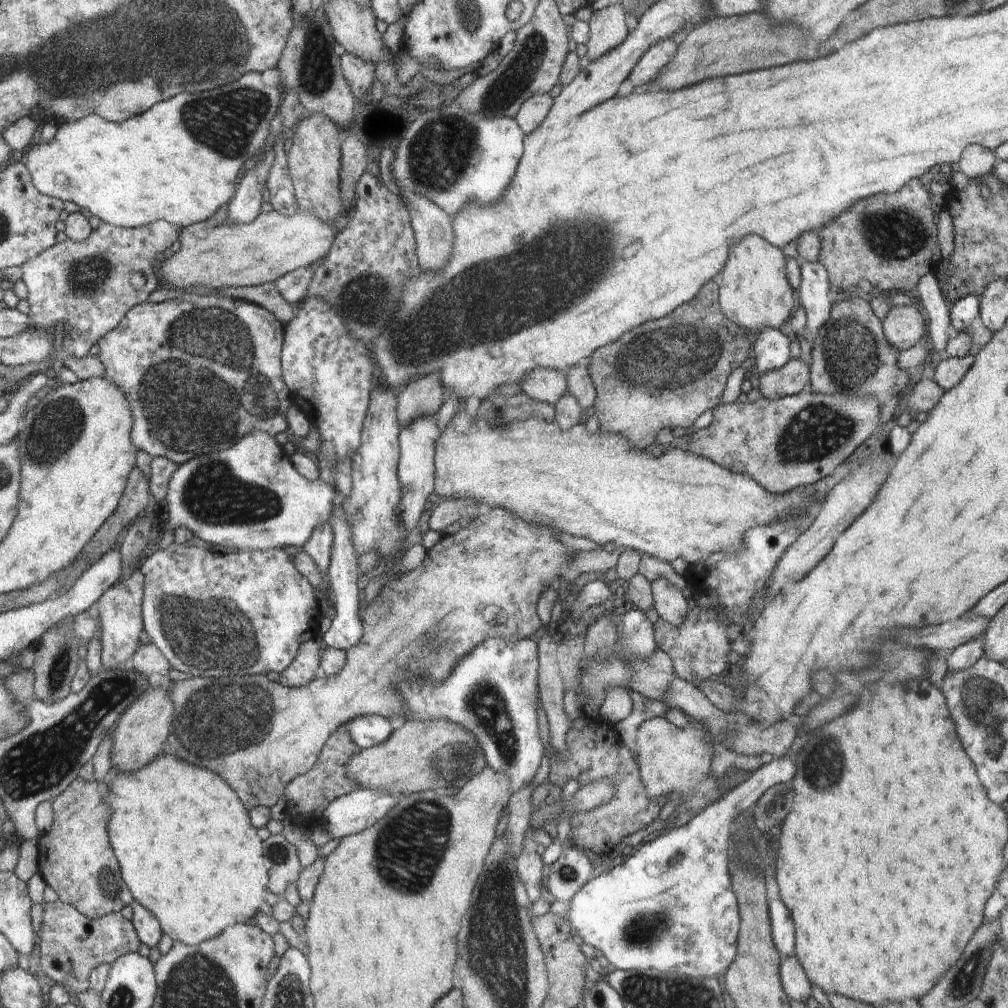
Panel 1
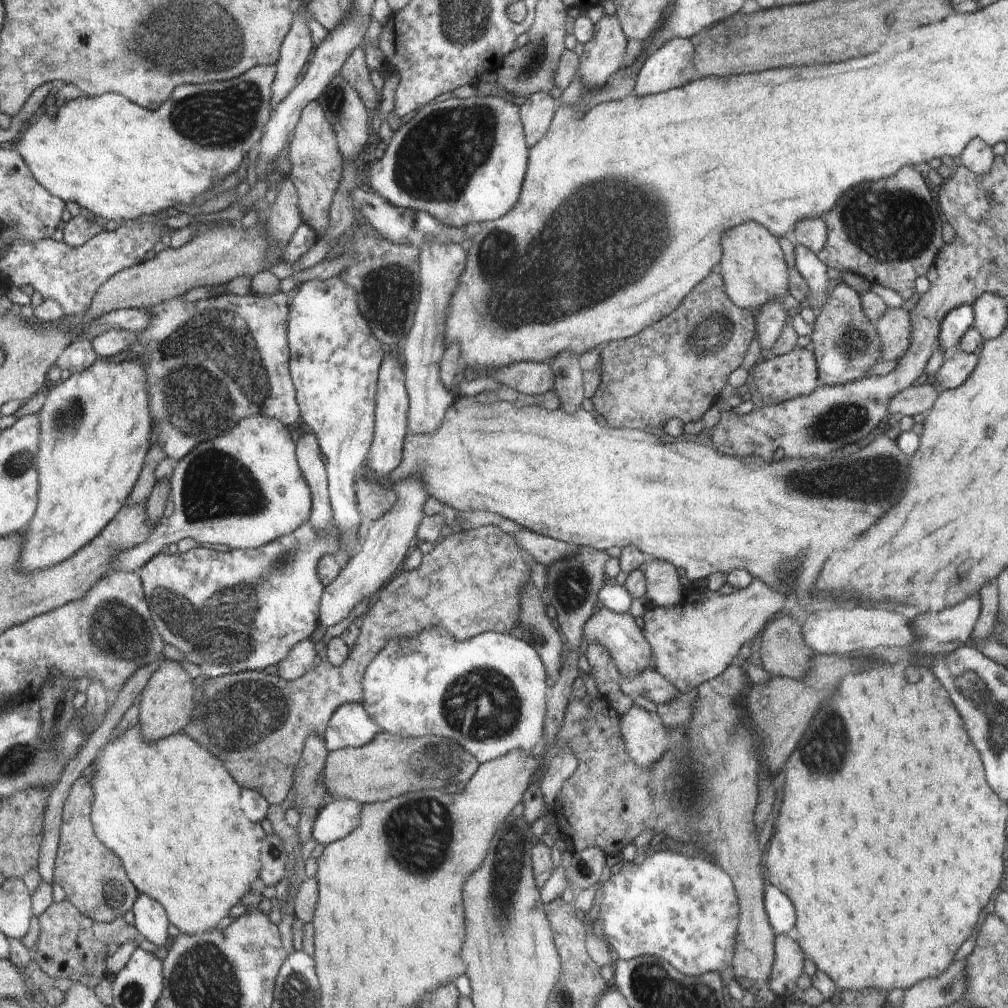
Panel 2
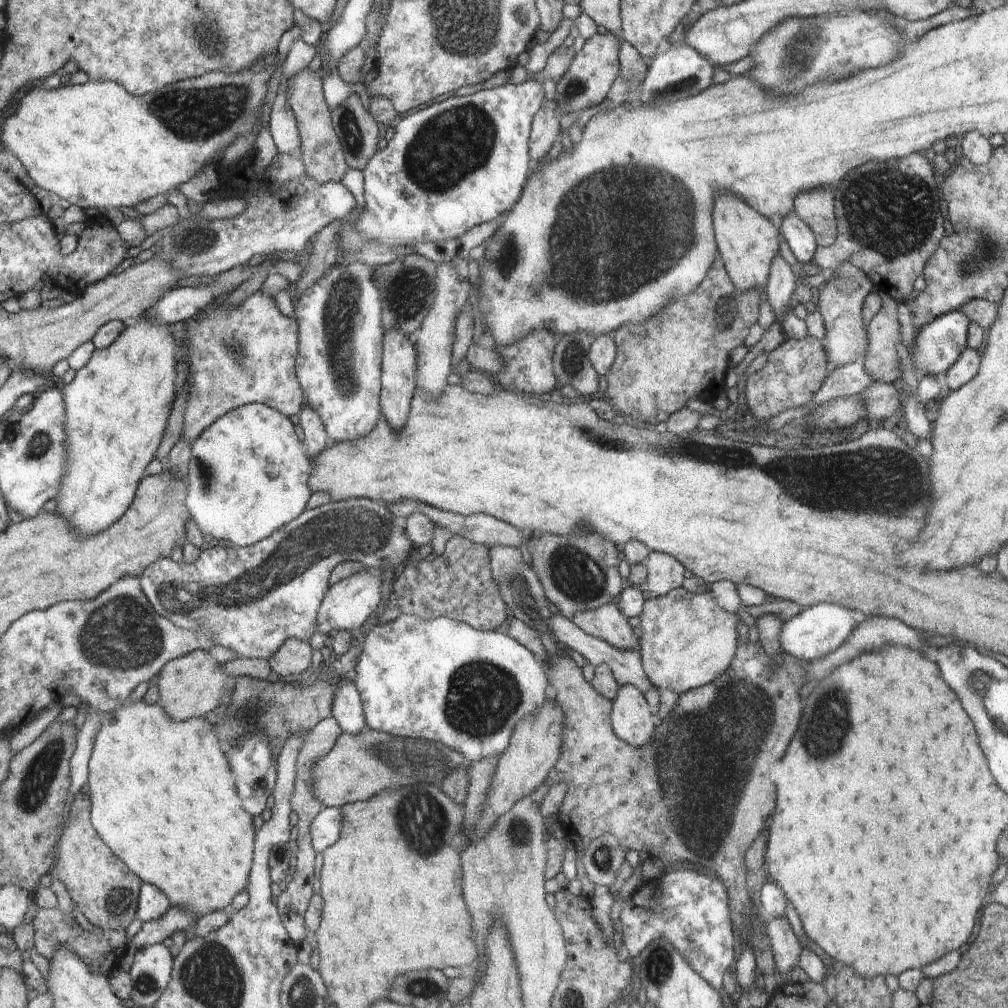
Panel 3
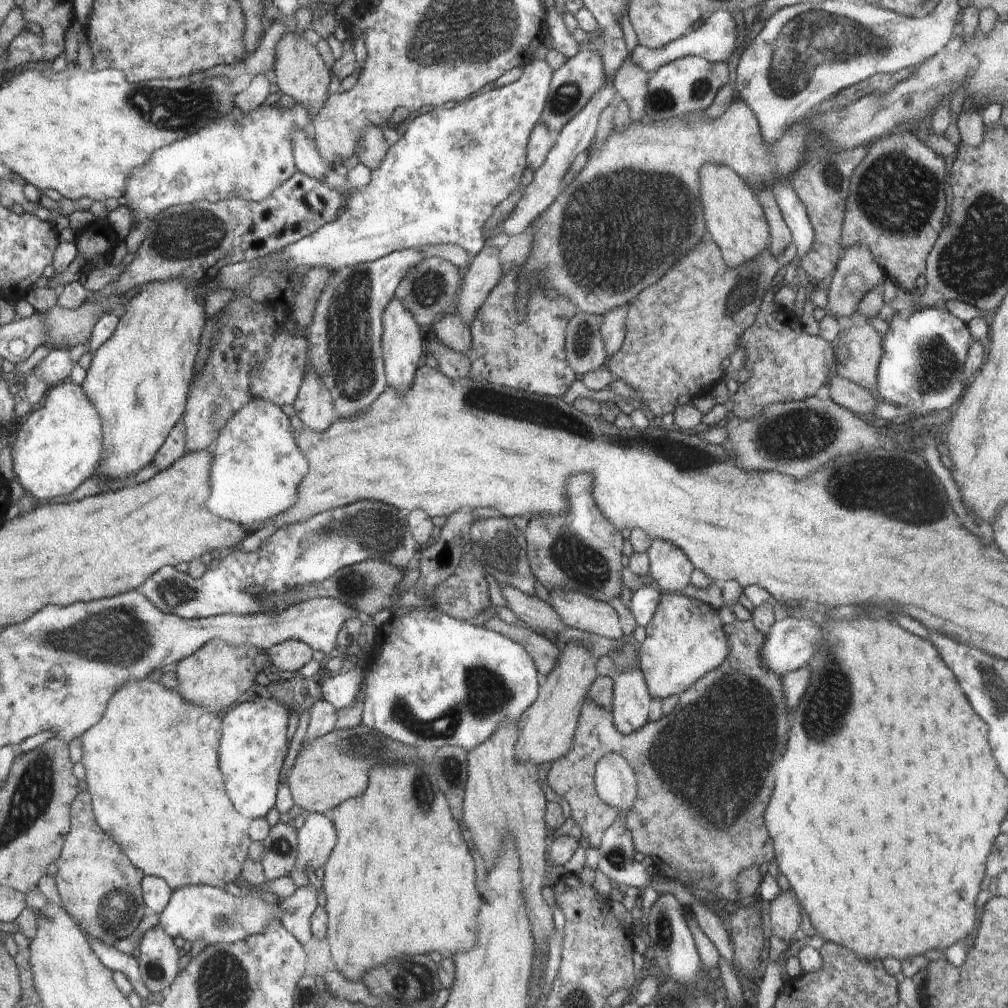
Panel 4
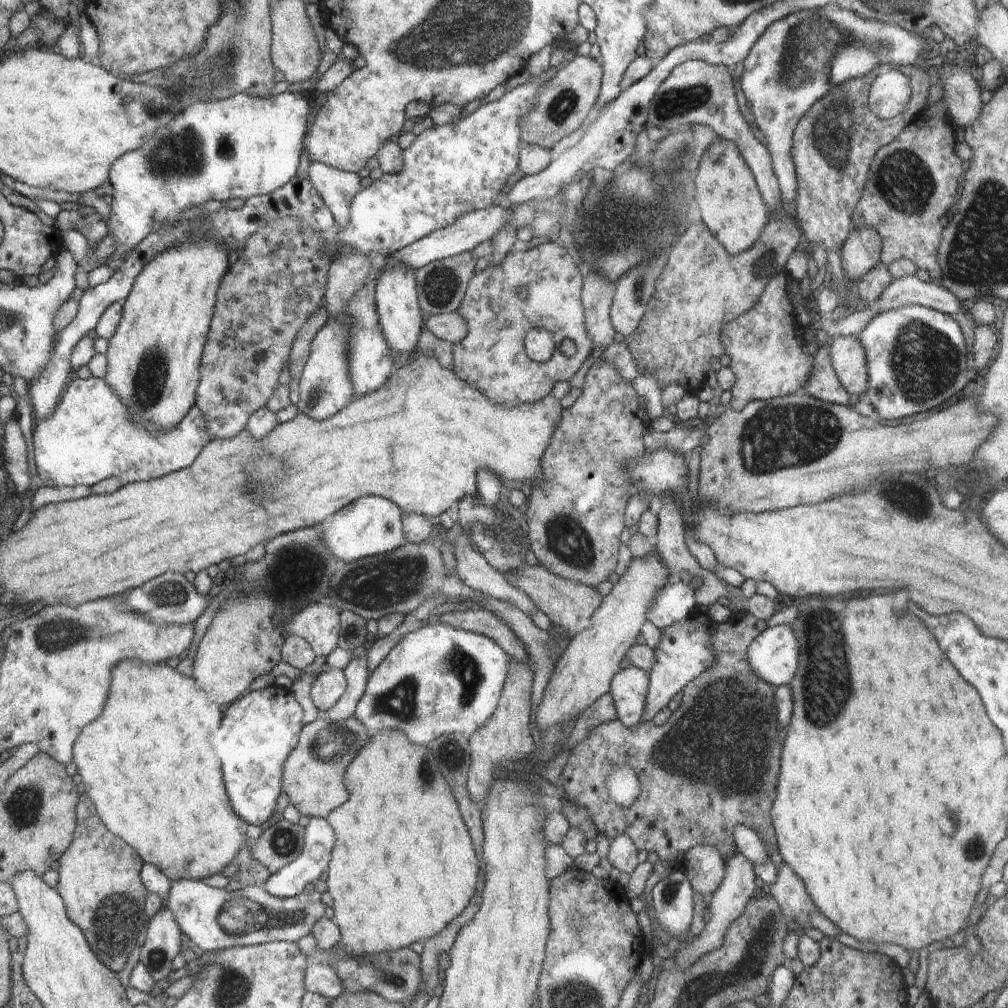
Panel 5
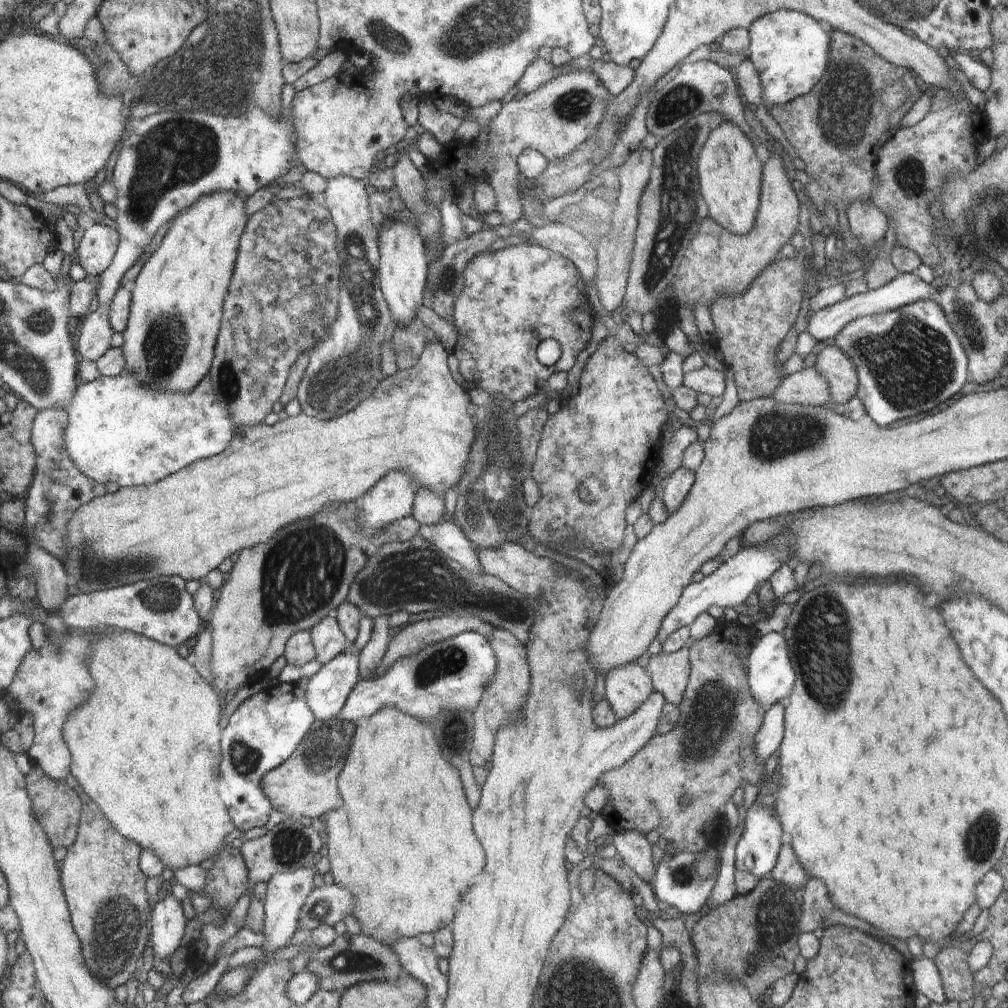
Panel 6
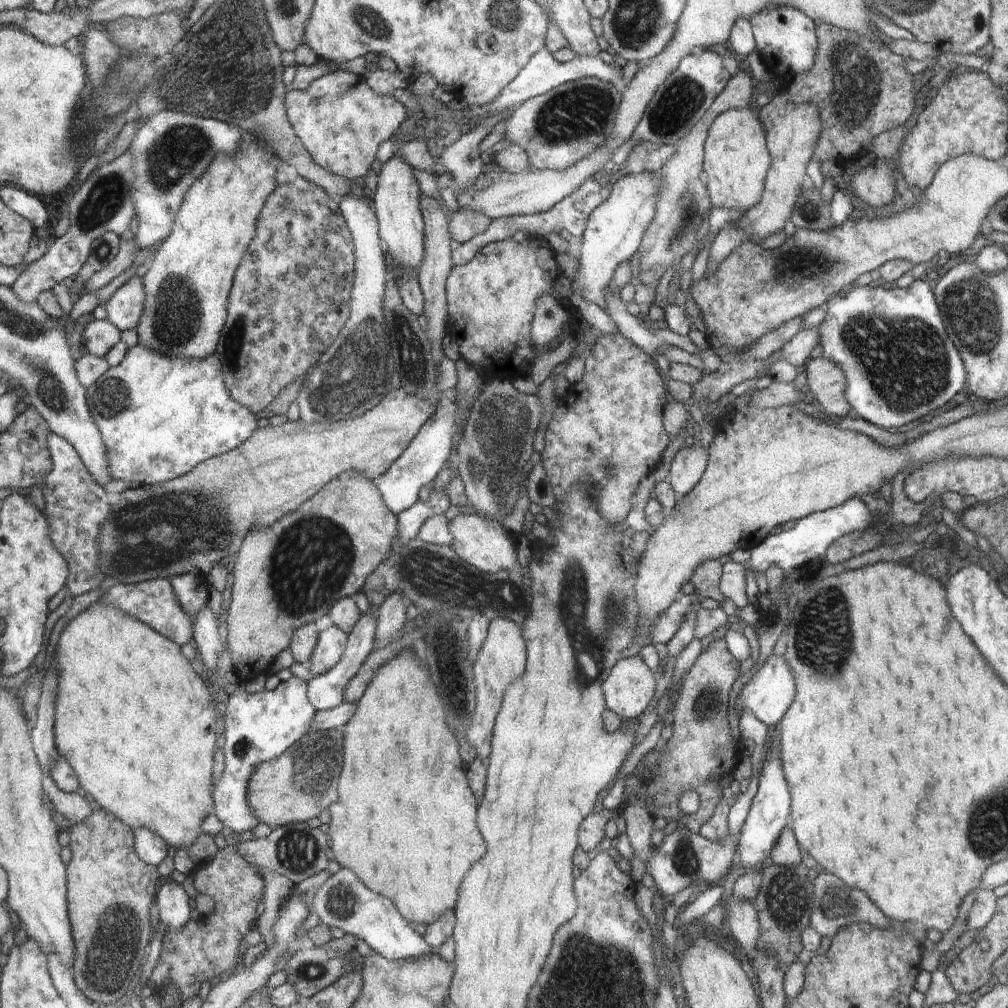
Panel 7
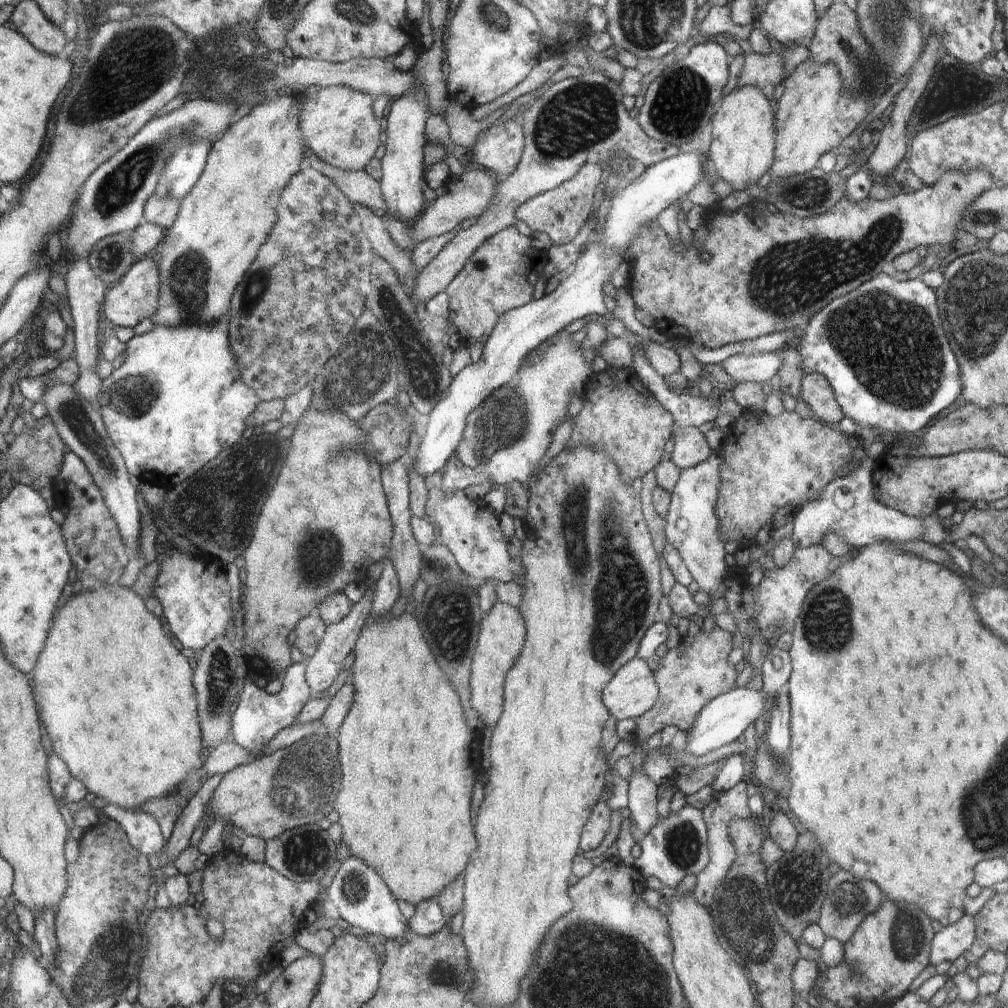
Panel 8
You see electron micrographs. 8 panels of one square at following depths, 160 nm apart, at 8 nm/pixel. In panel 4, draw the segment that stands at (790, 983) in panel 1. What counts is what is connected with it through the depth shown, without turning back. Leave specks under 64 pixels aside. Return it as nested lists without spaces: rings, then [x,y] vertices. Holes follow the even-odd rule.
[[[792,891],[780,892],[780,894],[766,905],[769,911],[769,923],[772,924],[772,932],[778,938],[789,942],[794,938],[798,926],[800,926],[800,914],[802,905]]]

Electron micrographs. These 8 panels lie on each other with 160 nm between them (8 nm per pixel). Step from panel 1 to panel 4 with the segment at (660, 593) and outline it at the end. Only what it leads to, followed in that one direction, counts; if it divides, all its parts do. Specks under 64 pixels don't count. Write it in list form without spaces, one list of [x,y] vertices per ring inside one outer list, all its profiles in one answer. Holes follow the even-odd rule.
[[[654,539],[647,553],[649,574],[659,584],[659,588],[678,593],[688,586],[690,574],[695,566],[684,551],[672,544],[672,541]]]

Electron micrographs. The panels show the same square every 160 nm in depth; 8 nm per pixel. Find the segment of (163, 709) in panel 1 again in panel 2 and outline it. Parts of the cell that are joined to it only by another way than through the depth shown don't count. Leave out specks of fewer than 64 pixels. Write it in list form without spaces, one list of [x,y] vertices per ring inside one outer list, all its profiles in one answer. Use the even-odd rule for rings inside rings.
[[[165,659],[158,665],[146,687],[142,690],[138,705],[138,726],[146,742],[156,742],[184,731],[184,726],[191,720],[191,713],[196,706],[198,688],[192,684],[192,677],[176,661]]]

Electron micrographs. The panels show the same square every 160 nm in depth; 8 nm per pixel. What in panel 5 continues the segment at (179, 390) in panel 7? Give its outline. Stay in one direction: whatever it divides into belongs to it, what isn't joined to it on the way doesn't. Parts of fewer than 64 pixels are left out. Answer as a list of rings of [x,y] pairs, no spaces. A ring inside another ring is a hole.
[[[78,376],[70,382],[63,392],[56,412],[49,419],[34,425],[35,462],[40,481],[48,486],[84,486],[92,487],[100,480],[116,476],[122,484],[147,481],[190,467],[211,442],[213,433],[210,421],[198,405],[188,411],[186,418],[172,428],[163,429],[160,425],[145,421],[129,413],[127,404],[121,396],[104,380],[98,377],[80,379]]]

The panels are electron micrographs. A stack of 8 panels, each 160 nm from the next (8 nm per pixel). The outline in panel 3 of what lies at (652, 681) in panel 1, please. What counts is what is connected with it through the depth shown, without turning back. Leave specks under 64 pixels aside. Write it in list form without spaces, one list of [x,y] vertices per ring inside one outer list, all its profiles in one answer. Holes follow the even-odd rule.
[[[605,604],[600,608],[579,612],[572,618],[586,634],[604,639],[619,649],[634,649],[638,643],[628,618],[615,604]]]

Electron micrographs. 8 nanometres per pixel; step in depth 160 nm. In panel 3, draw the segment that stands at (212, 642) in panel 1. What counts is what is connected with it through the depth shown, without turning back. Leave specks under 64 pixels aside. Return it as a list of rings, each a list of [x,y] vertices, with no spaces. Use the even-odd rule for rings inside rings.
[[[364,497],[346,499],[345,501],[331,500],[329,503],[324,503],[314,509],[304,509],[303,512],[300,513],[300,516],[297,516],[287,525],[274,531],[268,538],[256,544],[244,548],[236,545],[225,548],[224,546],[213,543],[202,548],[201,555],[195,560],[194,564],[187,563],[184,560],[182,562],[175,562],[170,559],[170,557],[158,559],[155,563],[152,563],[150,567],[146,568],[142,575],[138,576],[139,583],[142,585],[144,592],[147,593],[148,600],[151,600],[155,611],[168,617],[168,620],[171,620],[172,624],[178,625],[183,629],[192,629],[193,631],[206,631],[207,633],[212,631],[213,639],[217,642],[217,645],[236,650],[238,653],[237,658],[263,658],[264,660],[268,660],[288,639],[297,638],[300,640],[309,640],[312,637],[312,632],[314,632],[314,628],[317,627],[318,606],[322,606],[320,602],[323,602],[322,598],[326,598],[328,591],[328,576],[331,576],[331,572],[334,571],[340,563],[354,561],[362,563],[368,569],[383,569],[381,572],[381,581],[383,582],[381,593],[385,598],[390,597],[393,593],[393,582],[398,572],[400,572],[404,564],[409,561],[414,554],[412,550],[413,542],[408,538],[405,532],[406,525],[407,518],[404,515],[400,516],[394,514],[391,508],[387,507],[387,504],[384,502],[373,501],[372,499],[366,499]]]

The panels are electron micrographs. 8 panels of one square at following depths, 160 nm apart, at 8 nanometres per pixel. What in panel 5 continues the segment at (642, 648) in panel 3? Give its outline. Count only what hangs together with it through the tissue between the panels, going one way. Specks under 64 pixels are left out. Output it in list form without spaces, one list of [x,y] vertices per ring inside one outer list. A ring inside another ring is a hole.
[[[696,609],[680,624],[673,624],[662,630],[659,645],[652,649],[657,663],[650,670],[651,686],[647,694],[647,706],[643,710],[642,722],[652,722],[652,718],[674,698],[677,692],[681,692],[691,680],[708,670],[714,663],[715,655],[709,642],[712,623],[712,621],[705,624],[700,622],[700,612]]]

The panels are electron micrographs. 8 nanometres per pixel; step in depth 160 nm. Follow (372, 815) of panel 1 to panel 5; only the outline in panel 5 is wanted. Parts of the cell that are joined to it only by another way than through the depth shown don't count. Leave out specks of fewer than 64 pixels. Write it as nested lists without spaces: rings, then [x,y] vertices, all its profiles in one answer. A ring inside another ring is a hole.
[[[310,817],[310,822],[305,827],[305,841],[300,856],[268,877],[268,880],[263,886],[266,892],[274,898],[286,899],[299,895],[304,890],[304,886],[308,886],[314,880],[318,880],[330,866],[331,852],[334,850],[335,844],[334,836],[335,831],[327,819]]]

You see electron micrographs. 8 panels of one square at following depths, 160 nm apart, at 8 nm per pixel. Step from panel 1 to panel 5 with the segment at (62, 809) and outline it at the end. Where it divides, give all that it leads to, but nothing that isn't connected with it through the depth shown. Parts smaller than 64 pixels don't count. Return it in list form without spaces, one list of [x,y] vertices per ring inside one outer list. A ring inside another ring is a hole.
[[[84,791],[80,795],[78,817],[79,826],[76,827],[74,840],[59,860],[58,892],[66,904],[68,916],[83,929],[87,943],[94,950],[95,955],[108,968],[118,972],[124,968],[124,962],[128,960],[130,952],[136,946],[116,946],[116,944],[118,942],[122,942],[122,944],[134,944],[136,942],[138,944],[142,943],[143,940],[140,938],[140,930],[144,928],[147,916],[144,916],[142,910],[144,910],[144,900],[147,900],[146,896],[149,895],[148,890],[146,890],[147,885],[143,883],[143,880],[140,880],[144,862],[136,849],[133,849],[127,841],[112,833],[111,829],[103,823],[94,801]]]

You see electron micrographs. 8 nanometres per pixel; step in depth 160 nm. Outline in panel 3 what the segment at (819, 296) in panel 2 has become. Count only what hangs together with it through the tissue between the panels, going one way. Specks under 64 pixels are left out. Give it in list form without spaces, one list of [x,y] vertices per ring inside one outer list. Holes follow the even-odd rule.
[[[795,211],[789,212],[778,224],[780,237],[786,240],[798,261],[812,262],[818,247],[815,233]]]

